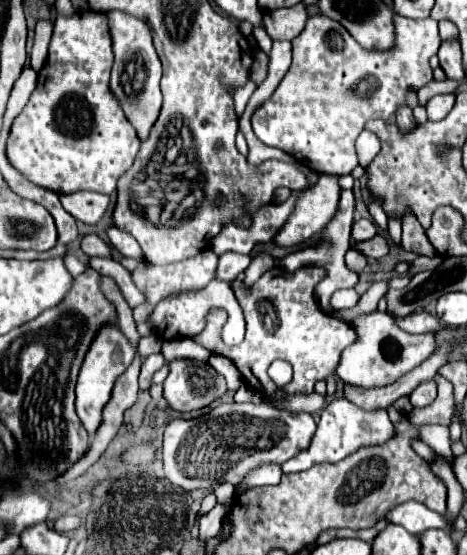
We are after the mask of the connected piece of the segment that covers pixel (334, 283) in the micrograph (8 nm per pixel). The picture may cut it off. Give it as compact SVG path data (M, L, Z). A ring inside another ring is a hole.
M341 191L341 201L339 201L339 211L335 215L335 219L327 225L327 229L323 231L323 241L319 243L317 251L309 251L309 249L303 249L303 251L295 251L291 255L287 255L281 263L283 267L289 271L289 273L295 273L297 269L301 267L321 267L325 269L325 277L317 283L315 287L315 297L321 305L323 311L329 311L331 313L331 307L329 307L329 297L337 291L337 289L343 289L343 287L355 287L357 285L357 273L347 269L345 265L345 253L351 245L351 227L353 227L353 211L355 211L355 199L353 199L353 191Z

